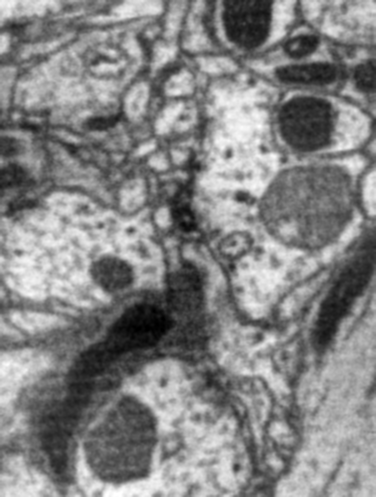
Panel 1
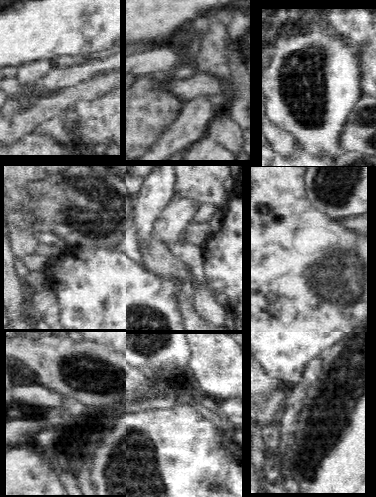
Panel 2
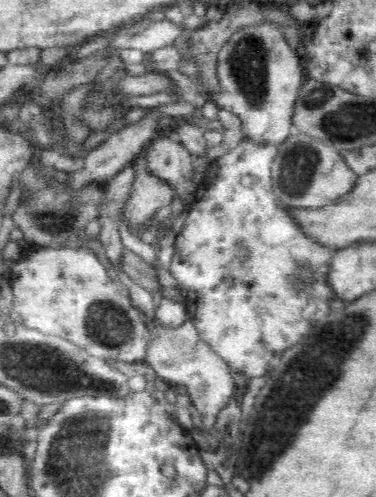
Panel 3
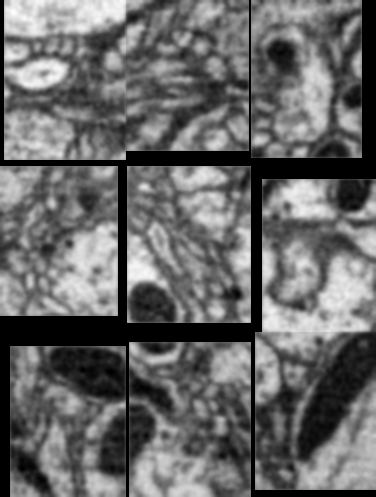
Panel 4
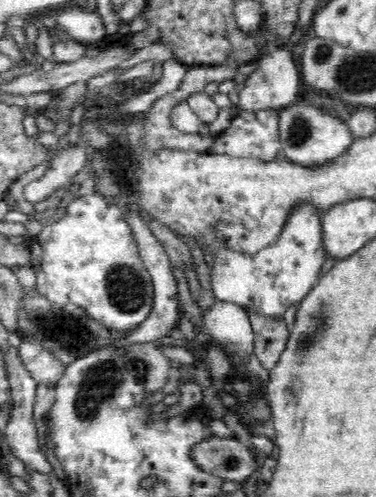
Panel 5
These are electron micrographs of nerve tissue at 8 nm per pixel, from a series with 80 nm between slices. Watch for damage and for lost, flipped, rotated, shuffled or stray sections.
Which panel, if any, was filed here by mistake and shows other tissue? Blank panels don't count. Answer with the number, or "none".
none

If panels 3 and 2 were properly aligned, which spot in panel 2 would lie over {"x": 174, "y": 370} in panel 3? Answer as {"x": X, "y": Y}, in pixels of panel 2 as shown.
{"x": 218, "y": 384}

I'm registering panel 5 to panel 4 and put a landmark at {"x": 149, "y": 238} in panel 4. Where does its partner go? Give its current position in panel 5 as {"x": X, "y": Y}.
{"x": 120, "y": 211}

